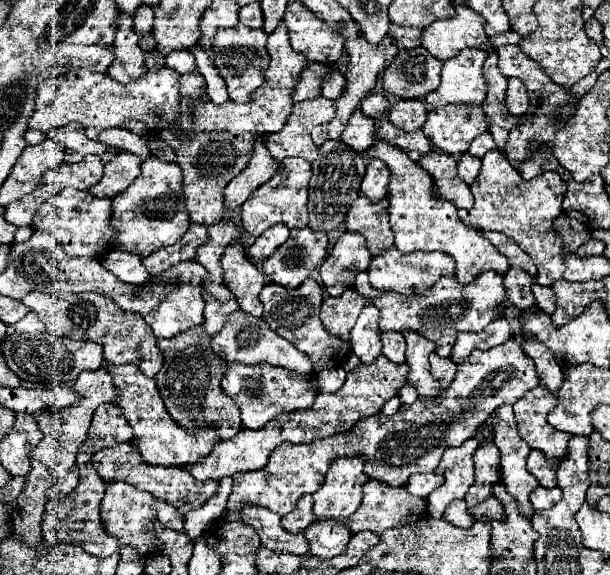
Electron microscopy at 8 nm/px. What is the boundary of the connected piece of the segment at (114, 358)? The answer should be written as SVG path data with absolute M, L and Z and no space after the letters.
M31 291L21 301L39 315L39 319L47 327L47 333L57 337L69 337L75 341L95 341L103 345L105 361L111 365L135 363L147 377L155 377L163 365L163 351L157 349L157 337L147 327L143 317L135 313L125 313L105 295L97 293L45 295L41 291Z

